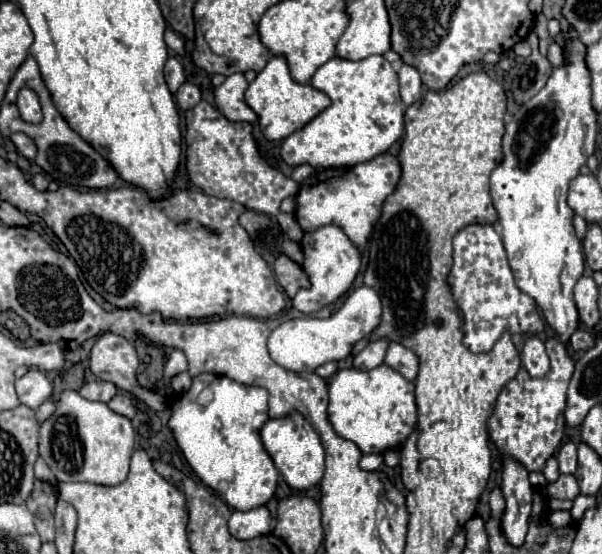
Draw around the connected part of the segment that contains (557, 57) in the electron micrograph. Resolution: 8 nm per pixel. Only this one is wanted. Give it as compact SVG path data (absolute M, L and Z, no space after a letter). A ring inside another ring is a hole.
M552 43L548 47L547 58L552 66L559 67L560 65L562 65L562 63L564 63L562 48L556 43Z

